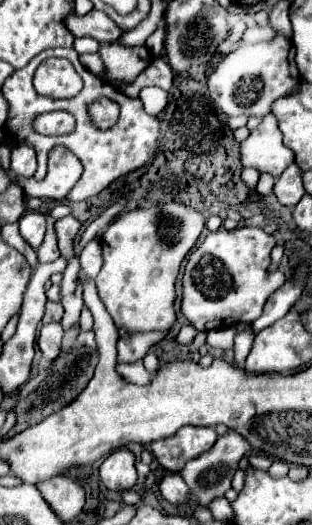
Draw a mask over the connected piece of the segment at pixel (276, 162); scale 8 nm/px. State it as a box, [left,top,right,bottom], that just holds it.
[240,114,294,178]

